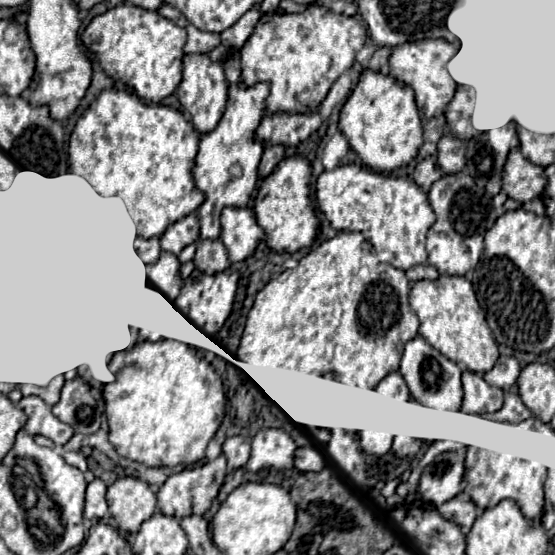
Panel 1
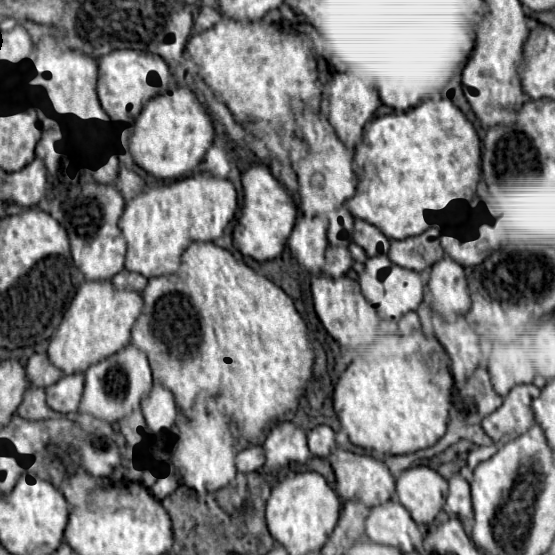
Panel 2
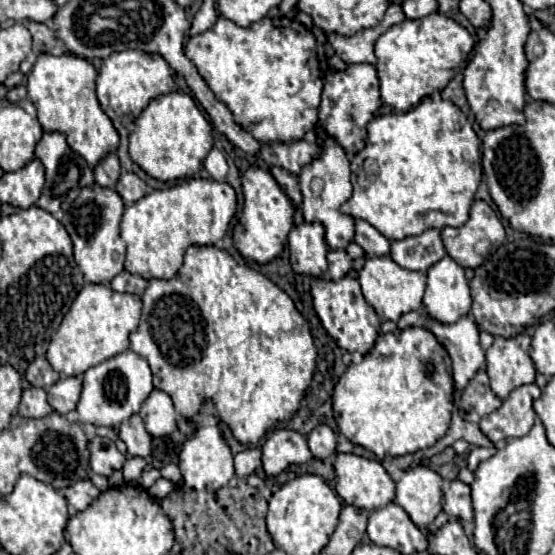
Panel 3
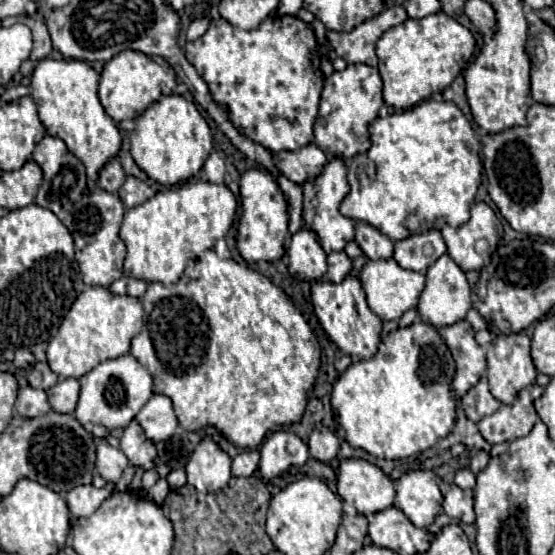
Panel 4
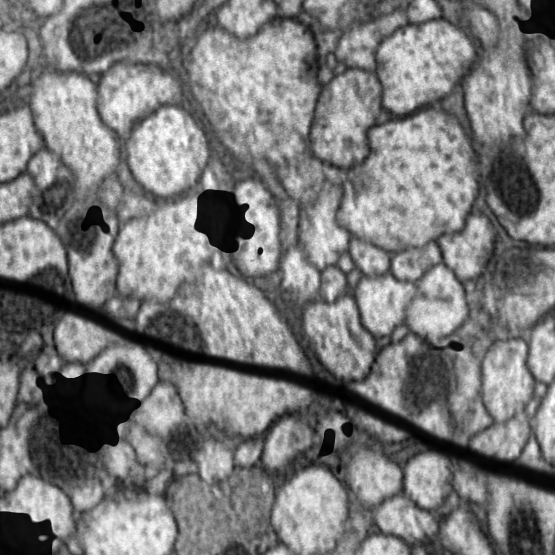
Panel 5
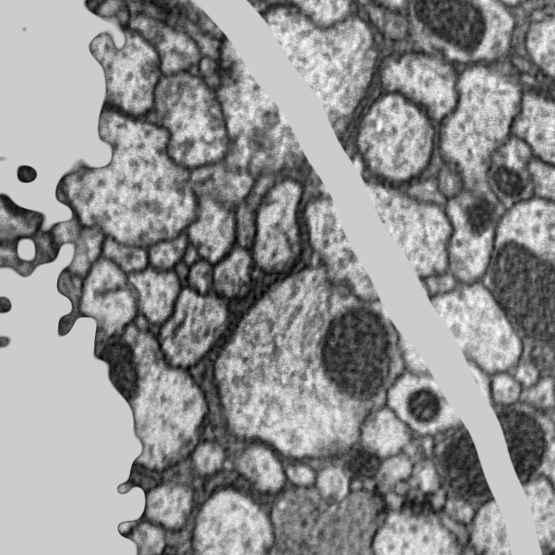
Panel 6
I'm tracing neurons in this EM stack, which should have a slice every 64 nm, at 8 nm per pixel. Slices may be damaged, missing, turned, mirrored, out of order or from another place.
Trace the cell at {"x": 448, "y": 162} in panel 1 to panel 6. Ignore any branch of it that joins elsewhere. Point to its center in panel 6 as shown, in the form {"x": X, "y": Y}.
{"x": 449, "y": 184}

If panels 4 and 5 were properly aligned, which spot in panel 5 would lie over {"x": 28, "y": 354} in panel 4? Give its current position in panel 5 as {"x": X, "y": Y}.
{"x": 35, "y": 336}

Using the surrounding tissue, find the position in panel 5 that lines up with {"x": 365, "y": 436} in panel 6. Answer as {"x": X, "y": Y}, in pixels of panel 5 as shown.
{"x": 180, "y": 416}

